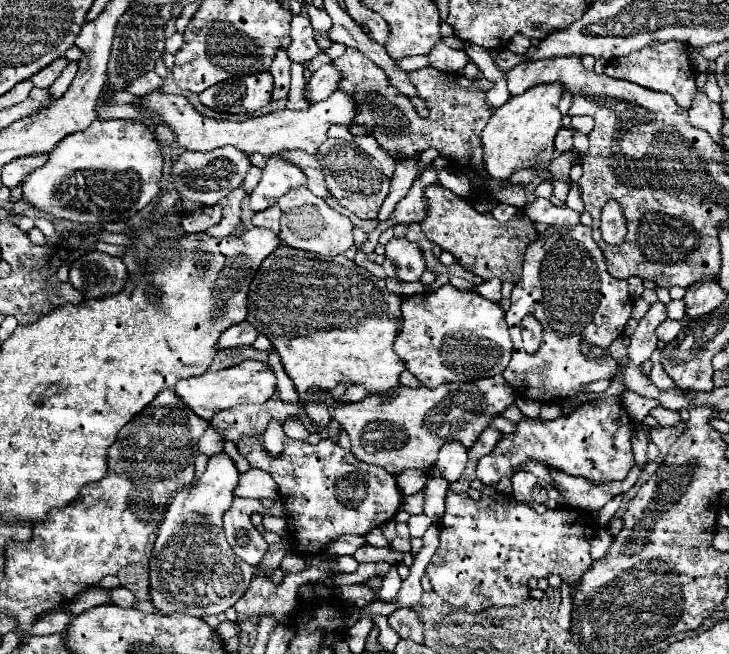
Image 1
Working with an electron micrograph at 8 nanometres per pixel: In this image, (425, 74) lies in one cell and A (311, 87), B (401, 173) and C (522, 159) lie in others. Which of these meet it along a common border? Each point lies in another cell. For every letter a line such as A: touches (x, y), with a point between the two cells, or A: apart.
A: touches (340, 74)
B: touches (407, 160)
C: touches (482, 152)

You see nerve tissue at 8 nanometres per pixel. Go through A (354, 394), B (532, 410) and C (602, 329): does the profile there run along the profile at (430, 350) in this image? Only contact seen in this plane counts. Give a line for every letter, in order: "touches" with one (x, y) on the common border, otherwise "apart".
A: apart
B: apart
C: touches (511, 340)

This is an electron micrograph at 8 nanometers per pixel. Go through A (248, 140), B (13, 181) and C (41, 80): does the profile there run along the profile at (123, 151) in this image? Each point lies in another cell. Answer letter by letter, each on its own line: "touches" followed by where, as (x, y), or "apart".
A: touches (130, 121)
B: touches (35, 169)
C: apart

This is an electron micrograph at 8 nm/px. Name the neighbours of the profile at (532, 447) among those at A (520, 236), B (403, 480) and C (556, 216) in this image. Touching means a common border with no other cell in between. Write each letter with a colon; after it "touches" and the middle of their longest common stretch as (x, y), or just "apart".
A: apart
B: apart
C: apart

